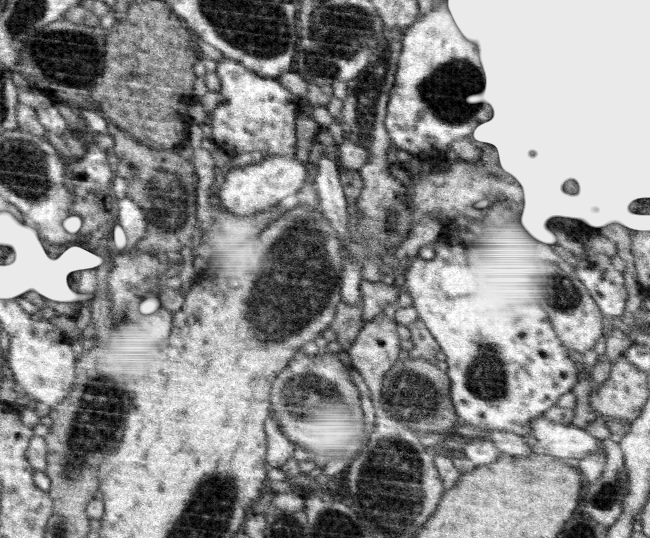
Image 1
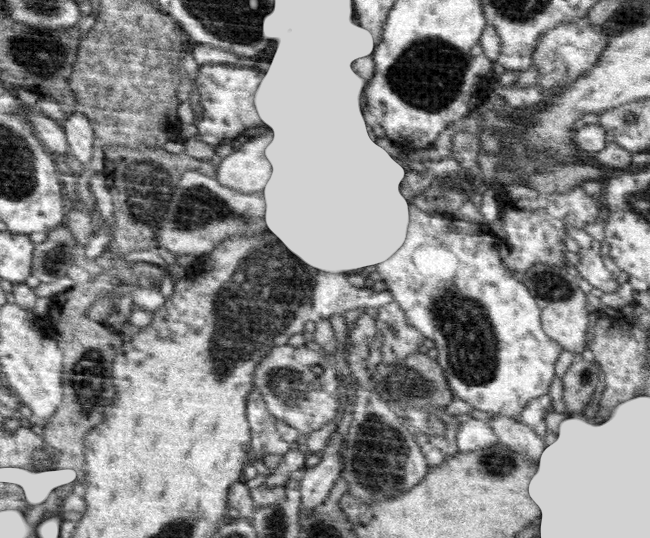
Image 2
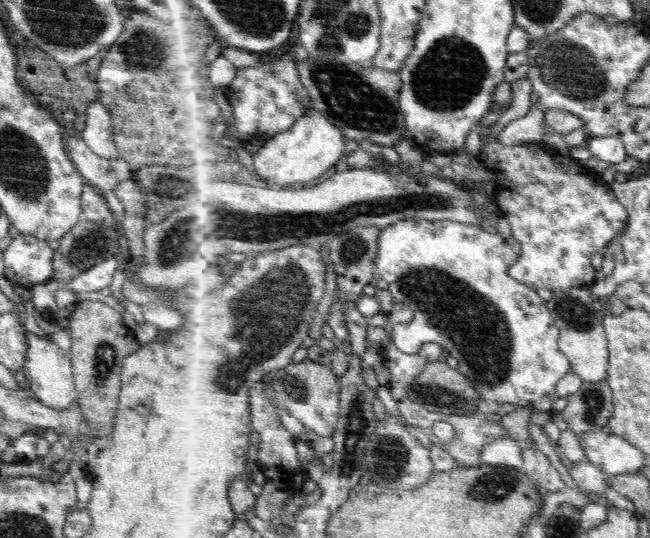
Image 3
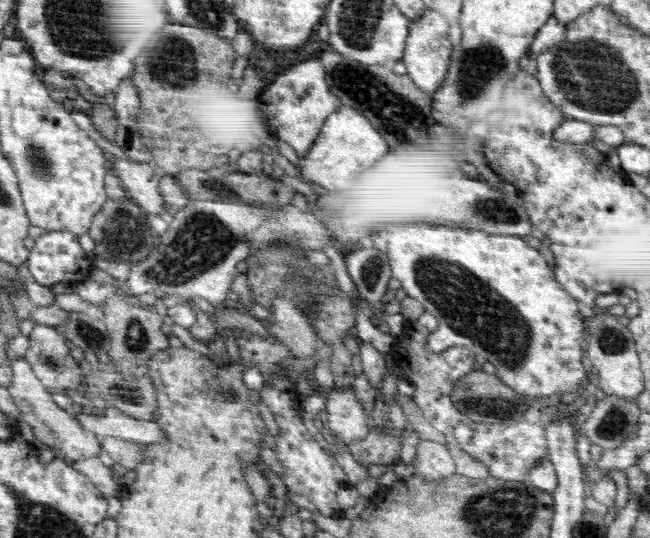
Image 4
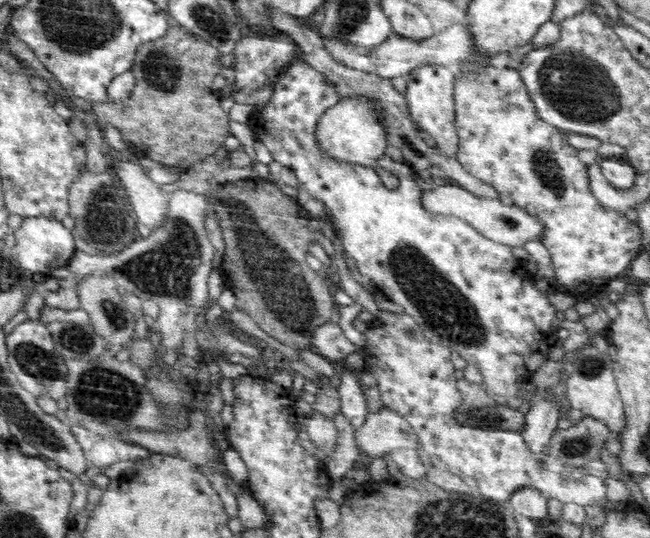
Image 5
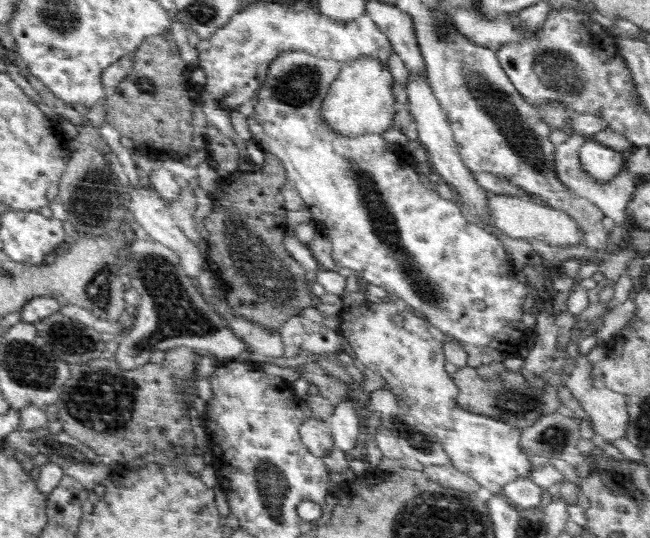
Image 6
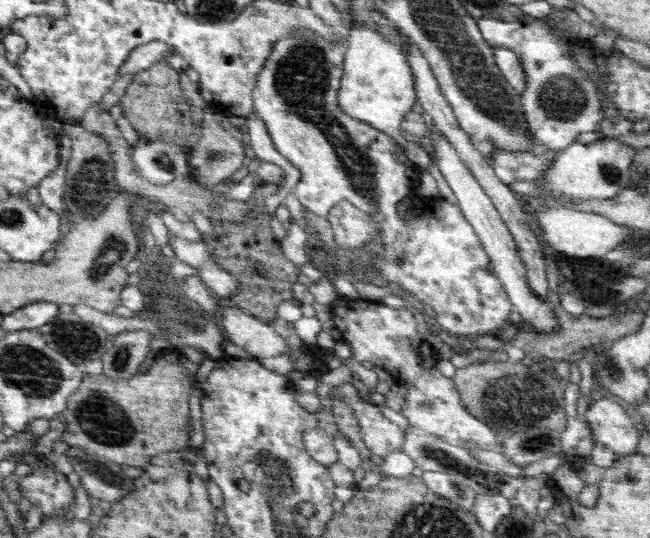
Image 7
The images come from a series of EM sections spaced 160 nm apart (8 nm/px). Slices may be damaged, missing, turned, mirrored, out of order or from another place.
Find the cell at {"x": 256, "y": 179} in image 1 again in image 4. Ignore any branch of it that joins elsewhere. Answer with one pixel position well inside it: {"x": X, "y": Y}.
{"x": 350, "y": 144}

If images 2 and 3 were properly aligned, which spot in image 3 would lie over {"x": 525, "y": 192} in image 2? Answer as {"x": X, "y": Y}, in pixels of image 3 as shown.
{"x": 544, "y": 203}

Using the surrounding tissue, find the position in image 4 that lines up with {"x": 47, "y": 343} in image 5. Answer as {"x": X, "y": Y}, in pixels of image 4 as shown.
{"x": 68, "y": 348}

